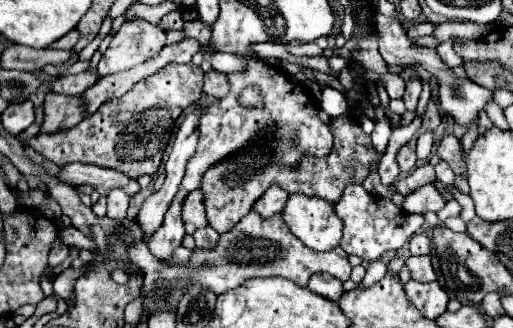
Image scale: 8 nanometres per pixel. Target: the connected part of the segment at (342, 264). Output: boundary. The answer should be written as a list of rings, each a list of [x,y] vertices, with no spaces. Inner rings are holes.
[[[250,210],[248,216],[244,216],[234,228],[220,234],[214,248],[202,250],[194,248],[188,264],[162,264],[148,252],[148,246],[144,242],[136,242],[130,246],[130,260],[144,270],[144,298],[142,308],[146,312],[158,312],[160,308],[172,308],[172,312],[178,308],[182,296],[190,290],[190,284],[200,284],[204,290],[214,294],[224,294],[228,290],[238,288],[248,278],[268,278],[268,276],[280,276],[286,280],[292,280],[298,286],[306,286],[308,278],[316,272],[328,272],[334,278],[346,282],[350,278],[350,262],[348,254],[338,246],[328,252],[312,252],[308,246],[304,246],[288,226],[284,224],[282,216],[276,214],[272,218],[260,218],[258,212]]]

